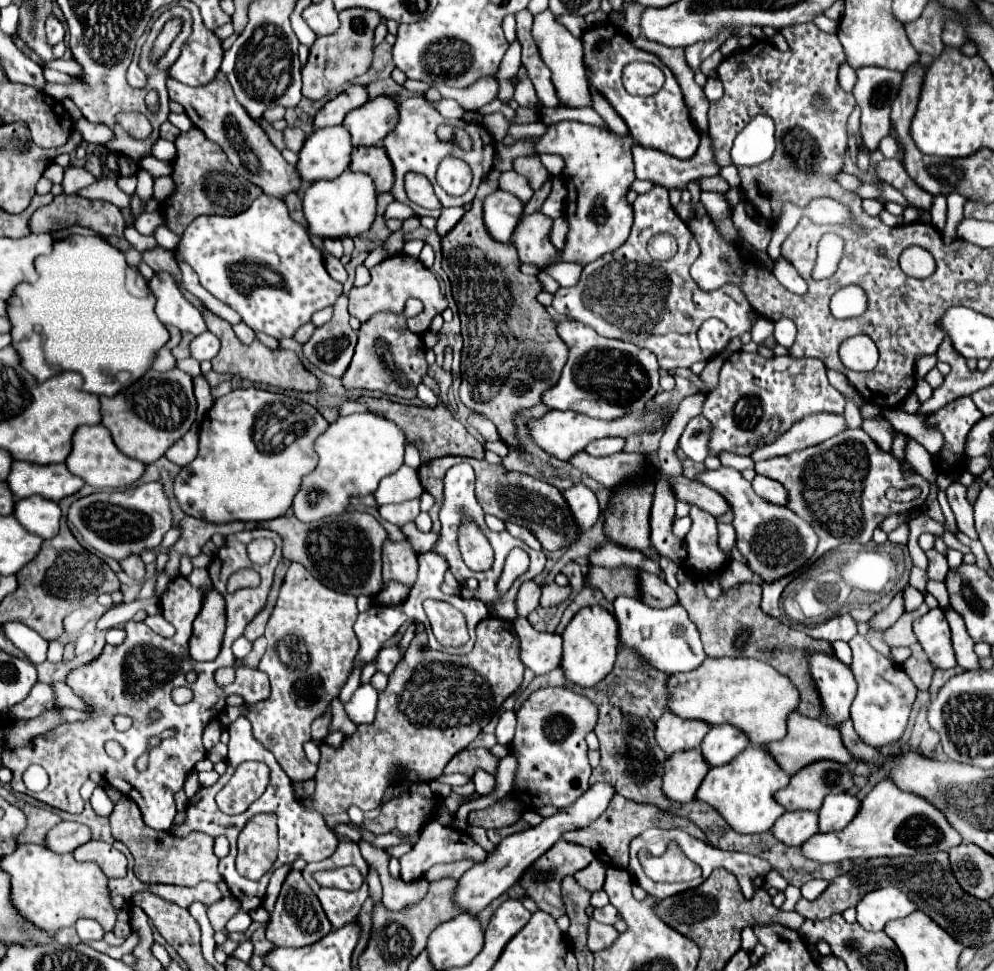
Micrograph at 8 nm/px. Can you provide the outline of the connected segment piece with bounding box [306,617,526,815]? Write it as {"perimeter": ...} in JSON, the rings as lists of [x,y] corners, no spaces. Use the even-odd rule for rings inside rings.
{"perimeter":[[[496,617],[482,619],[476,627],[474,649],[466,655],[450,655],[444,651],[428,649],[424,625],[419,621],[415,621],[415,625],[416,637],[412,639],[404,659],[390,673],[386,689],[378,693],[378,713],[374,719],[376,723],[358,725],[358,731],[348,737],[340,749],[332,749],[326,743],[320,745],[322,759],[314,777],[316,793],[306,799],[306,807],[318,809],[322,815],[344,813],[350,805],[358,805],[362,811],[372,811],[380,807],[386,789],[402,783],[410,771],[416,773],[420,783],[428,783],[440,777],[448,761],[476,739],[480,729],[490,723],[500,705],[520,687],[526,667],[520,661],[518,635],[508,621]]]}

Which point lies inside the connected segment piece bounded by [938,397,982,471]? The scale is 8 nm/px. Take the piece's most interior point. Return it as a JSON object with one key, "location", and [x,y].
{"location":[955,420]}

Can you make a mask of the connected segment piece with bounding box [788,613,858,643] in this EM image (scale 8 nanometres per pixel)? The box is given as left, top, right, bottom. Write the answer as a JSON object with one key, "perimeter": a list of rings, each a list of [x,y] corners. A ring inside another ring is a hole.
{"perimeter":[[[850,613],[832,617],[830,621],[826,621],[822,625],[816,625],[816,627],[806,627],[806,625],[800,625],[800,623],[788,623],[788,625],[792,625],[798,631],[804,631],[812,639],[824,639],[824,641],[830,641],[830,643],[834,643],[838,639],[850,641],[858,633],[856,621],[852,619]]]}

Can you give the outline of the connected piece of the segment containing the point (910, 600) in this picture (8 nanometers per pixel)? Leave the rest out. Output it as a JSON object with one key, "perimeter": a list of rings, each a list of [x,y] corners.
{"perimeter":[[[907,587],[904,593],[905,612],[917,609],[924,603],[923,595],[914,587]]]}

